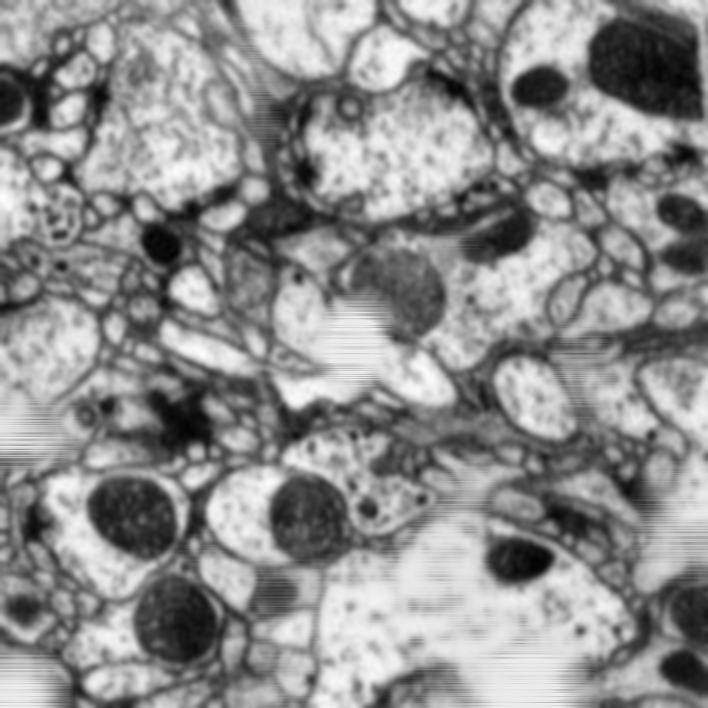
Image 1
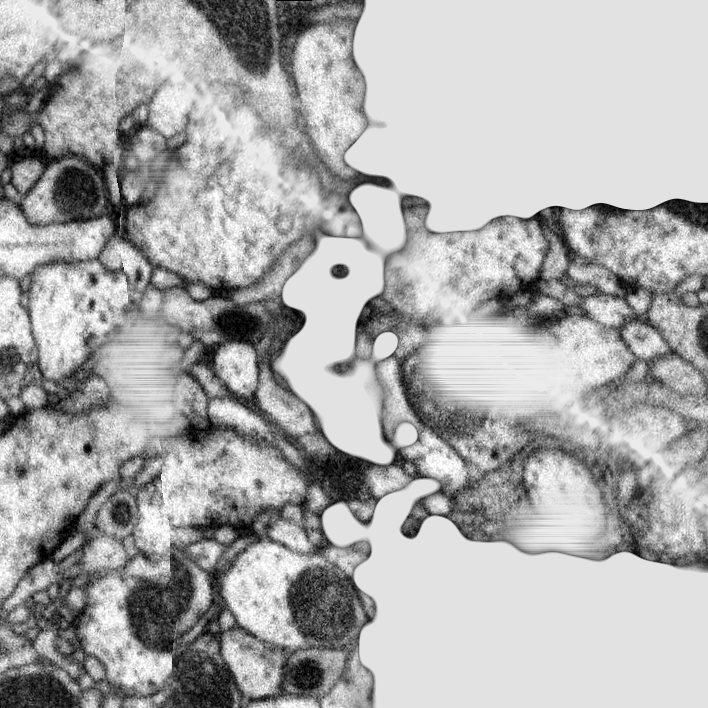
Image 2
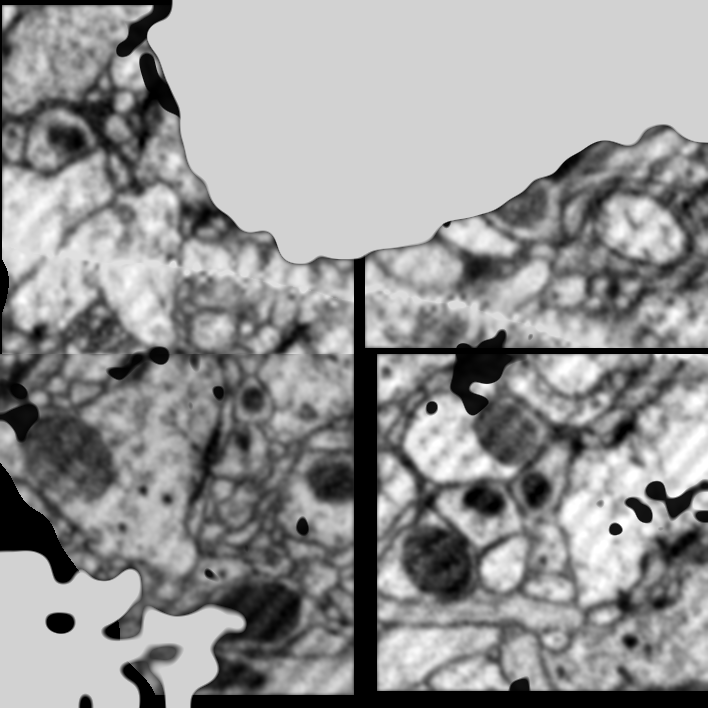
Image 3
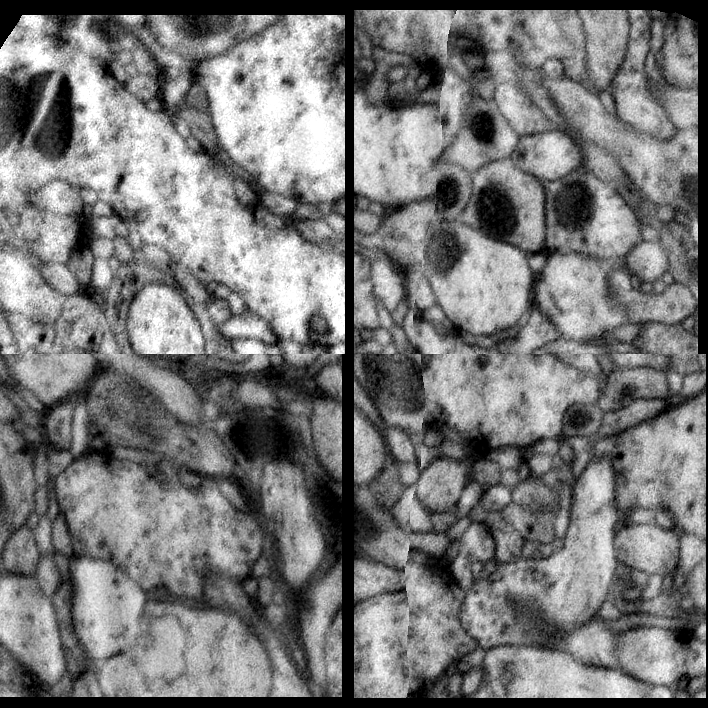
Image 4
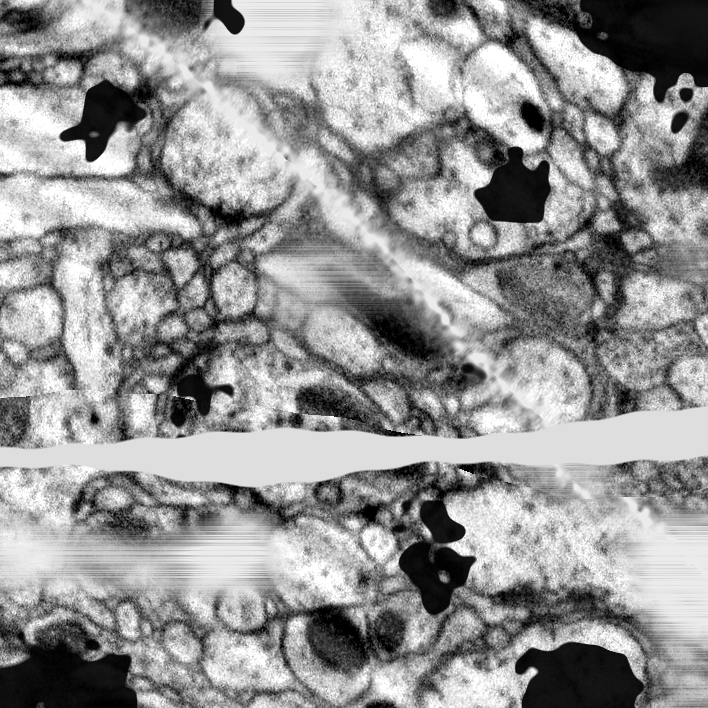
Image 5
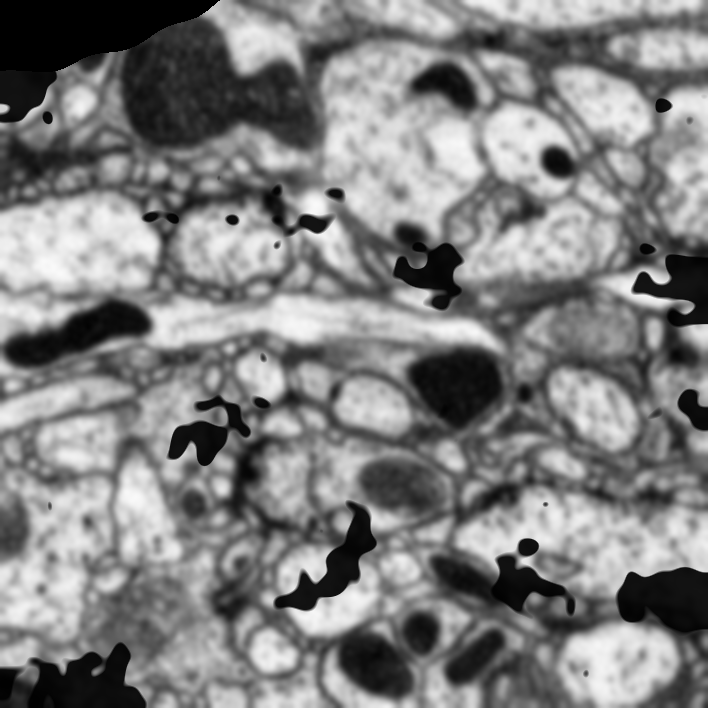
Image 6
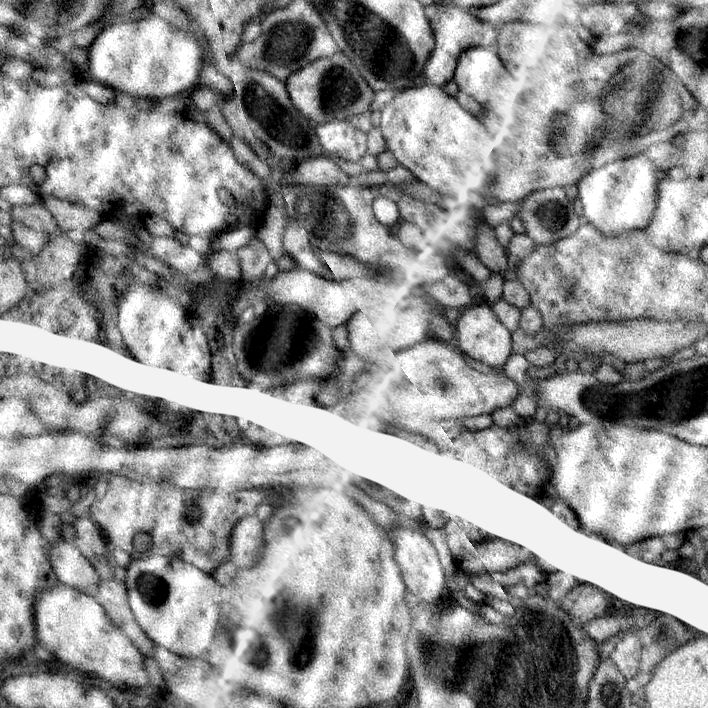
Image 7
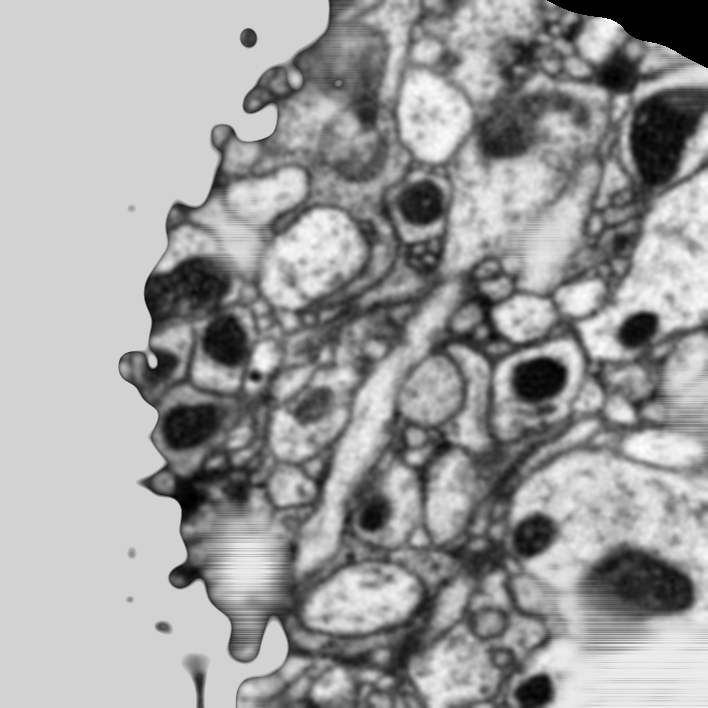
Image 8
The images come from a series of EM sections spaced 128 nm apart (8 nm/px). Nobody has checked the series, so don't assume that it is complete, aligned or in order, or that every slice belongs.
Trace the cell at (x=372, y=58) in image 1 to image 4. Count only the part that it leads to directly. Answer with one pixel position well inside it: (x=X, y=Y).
(x=108, y=606)

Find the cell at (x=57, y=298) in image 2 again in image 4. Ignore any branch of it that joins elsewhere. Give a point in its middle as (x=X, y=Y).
(x=569, y=588)

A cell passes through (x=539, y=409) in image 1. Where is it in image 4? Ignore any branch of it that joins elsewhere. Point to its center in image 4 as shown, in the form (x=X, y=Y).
(x=165, y=334)

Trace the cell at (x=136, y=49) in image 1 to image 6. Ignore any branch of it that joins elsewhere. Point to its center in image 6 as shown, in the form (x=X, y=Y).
(x=223, y=243)

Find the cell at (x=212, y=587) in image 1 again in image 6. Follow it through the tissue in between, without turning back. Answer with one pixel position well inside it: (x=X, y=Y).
(x=366, y=674)

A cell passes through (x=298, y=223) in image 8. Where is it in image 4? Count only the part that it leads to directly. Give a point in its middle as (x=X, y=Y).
(x=484, y=285)

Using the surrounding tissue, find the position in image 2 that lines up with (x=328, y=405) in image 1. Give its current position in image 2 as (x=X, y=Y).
(x=361, y=496)

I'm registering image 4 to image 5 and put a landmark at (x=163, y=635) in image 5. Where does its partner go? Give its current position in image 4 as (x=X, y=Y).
(x=654, y=268)

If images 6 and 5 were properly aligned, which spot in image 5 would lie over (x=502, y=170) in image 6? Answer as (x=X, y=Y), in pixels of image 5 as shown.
(x=489, y=120)

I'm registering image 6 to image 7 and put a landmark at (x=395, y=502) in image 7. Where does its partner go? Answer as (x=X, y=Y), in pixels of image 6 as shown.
(x=338, y=270)

